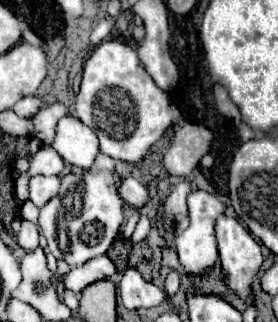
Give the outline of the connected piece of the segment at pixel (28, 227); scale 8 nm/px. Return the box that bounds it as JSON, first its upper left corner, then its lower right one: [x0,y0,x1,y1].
[16,220,38,252]

